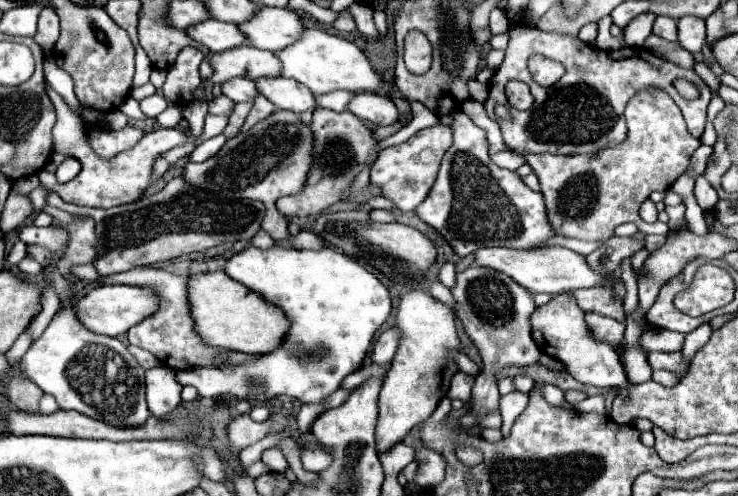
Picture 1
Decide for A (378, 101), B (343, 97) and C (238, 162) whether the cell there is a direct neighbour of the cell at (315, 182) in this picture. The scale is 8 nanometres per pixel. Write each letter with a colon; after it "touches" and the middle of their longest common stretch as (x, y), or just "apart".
A: touches (356, 116)
B: touches (332, 109)
C: touches (305, 178)

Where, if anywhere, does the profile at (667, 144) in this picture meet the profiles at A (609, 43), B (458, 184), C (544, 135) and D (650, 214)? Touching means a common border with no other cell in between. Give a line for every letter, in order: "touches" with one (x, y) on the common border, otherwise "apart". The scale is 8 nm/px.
A: apart
B: touches (546, 214)
C: touches (589, 153)
D: touches (641, 216)

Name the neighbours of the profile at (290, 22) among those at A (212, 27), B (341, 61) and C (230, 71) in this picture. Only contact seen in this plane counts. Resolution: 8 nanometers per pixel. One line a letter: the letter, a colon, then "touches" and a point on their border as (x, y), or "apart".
A: touches (243, 33)
B: touches (292, 43)
C: touches (261, 48)

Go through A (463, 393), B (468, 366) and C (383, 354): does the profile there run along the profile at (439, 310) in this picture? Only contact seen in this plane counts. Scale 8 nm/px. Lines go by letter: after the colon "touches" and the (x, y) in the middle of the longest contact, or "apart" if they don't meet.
A: touches (450, 382)
B: touches (455, 360)
C: touches (399, 341)

